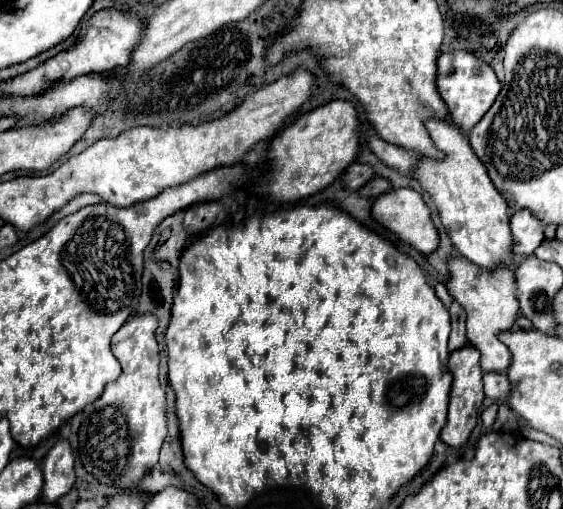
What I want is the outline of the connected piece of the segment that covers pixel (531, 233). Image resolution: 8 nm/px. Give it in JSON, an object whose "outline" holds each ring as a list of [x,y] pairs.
{"outline":[[[517,209],[511,217],[511,237],[513,237],[513,253],[531,255],[537,245],[545,239],[543,235],[545,223],[539,217],[533,217],[529,209]]]}

